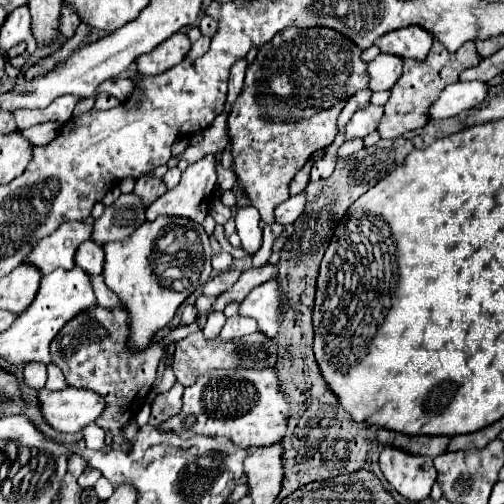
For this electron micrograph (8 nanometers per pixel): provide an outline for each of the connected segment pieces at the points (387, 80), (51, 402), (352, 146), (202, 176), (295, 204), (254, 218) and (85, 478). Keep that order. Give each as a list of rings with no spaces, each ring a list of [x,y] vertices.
[[[379,54],[373,62],[367,66],[367,76],[369,76],[369,90],[371,92],[381,92],[381,90],[391,90],[393,84],[399,80],[403,70],[403,60],[391,54]]]
[[[71,386],[61,392],[43,388],[37,400],[45,422],[57,432],[79,432],[83,426],[95,422],[105,408],[105,400],[99,394]]]
[[[355,138],[355,140],[349,140],[349,142],[345,142],[339,150],[337,150],[337,154],[335,154],[335,158],[339,160],[339,158],[345,158],[345,156],[351,156],[351,154],[355,154],[355,152],[359,152],[363,148],[363,140],[359,140],[359,138]]]
[[[209,154],[203,160],[189,164],[181,176],[179,186],[157,198],[147,208],[147,220],[155,220],[157,216],[179,216],[201,224],[207,216],[207,204],[215,182],[215,156]]]
[[[305,194],[291,196],[289,200],[281,202],[275,208],[275,222],[277,224],[293,224],[303,214],[303,208],[305,208]]]
[[[237,204],[237,214],[235,214],[235,224],[237,224],[237,234],[241,238],[241,248],[247,252],[247,256],[253,256],[263,242],[263,230],[259,222],[261,216],[253,206],[239,206]]]
[[[87,467],[78,478],[78,484],[83,490],[90,489],[95,486],[95,482],[97,482],[100,477],[101,474],[99,474],[99,471],[97,469]]]

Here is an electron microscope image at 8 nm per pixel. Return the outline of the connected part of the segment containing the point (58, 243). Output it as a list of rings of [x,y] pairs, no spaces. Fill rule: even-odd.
[[[61,224],[51,236],[45,236],[43,240],[39,240],[37,246],[33,246],[33,252],[29,252],[29,260],[25,260],[25,264],[33,264],[43,276],[51,274],[55,268],[71,270],[75,266],[73,256],[77,246],[89,240],[89,236],[91,224]]]

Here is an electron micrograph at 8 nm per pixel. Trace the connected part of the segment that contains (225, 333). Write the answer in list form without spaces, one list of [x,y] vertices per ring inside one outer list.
[[[231,316],[227,318],[219,340],[221,342],[229,342],[229,340],[237,340],[243,338],[245,334],[253,334],[257,330],[257,322],[253,322],[251,318],[241,318],[241,316]]]

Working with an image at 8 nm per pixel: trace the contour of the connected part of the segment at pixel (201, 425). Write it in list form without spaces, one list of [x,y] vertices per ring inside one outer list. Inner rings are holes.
[[[233,368],[229,372],[205,372],[197,382],[183,392],[183,408],[177,416],[165,422],[165,428],[181,430],[181,436],[189,438],[191,434],[205,436],[223,436],[237,444],[239,448],[263,448],[277,444],[287,428],[287,398],[279,392],[277,374],[271,368],[251,370],[251,368]],[[185,416],[197,416],[197,424],[187,430],[183,428]]]

